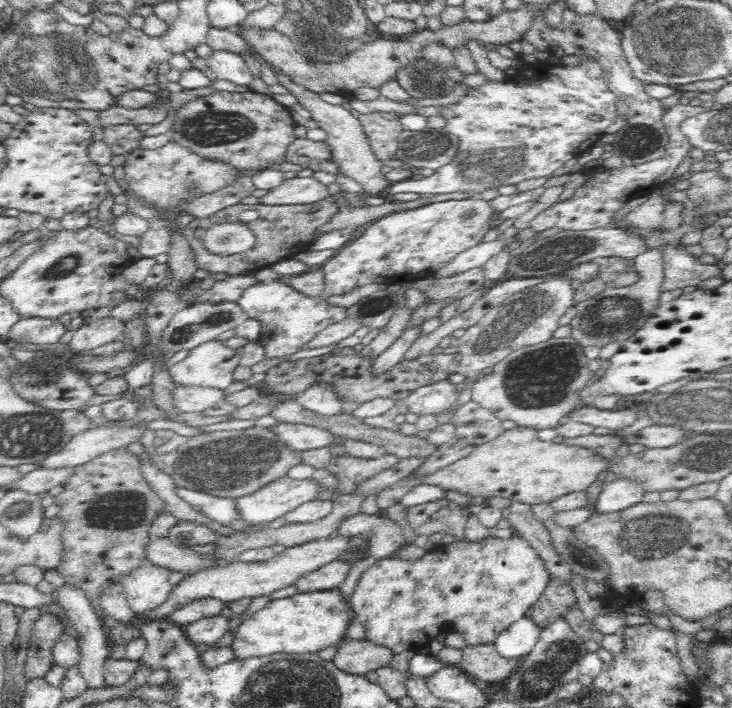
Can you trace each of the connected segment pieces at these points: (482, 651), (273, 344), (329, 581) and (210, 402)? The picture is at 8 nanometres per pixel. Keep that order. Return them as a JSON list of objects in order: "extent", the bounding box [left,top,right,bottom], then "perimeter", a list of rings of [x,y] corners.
[{"extent":[456,643,519,683],"perimeter":[[[493,643],[466,645],[461,653],[461,659],[456,666],[472,678],[484,682],[503,683],[504,679],[508,679],[515,672],[519,662],[516,658],[500,656]]]},{"extent":[238,283,348,358],"perimeter":[[[259,283],[248,288],[238,302],[242,311],[260,322],[261,330],[257,340],[263,346],[264,358],[282,358],[302,350],[320,331],[348,319],[347,309],[328,304],[326,298],[311,298],[297,292],[288,283]]]},{"extent":[294,559,351,593],"perimeter":[[[342,559],[333,560],[318,570],[302,575],[294,585],[300,593],[332,590],[346,578],[351,565]]]},{"extent":[172,386,225,412],"perimeter":[[[200,386],[176,387],[172,392],[172,405],[182,412],[203,412],[225,399],[225,392]]]}]

